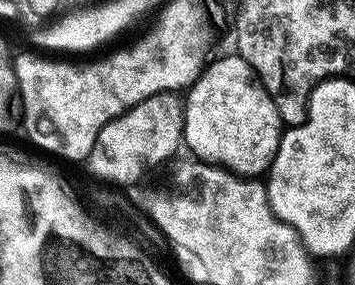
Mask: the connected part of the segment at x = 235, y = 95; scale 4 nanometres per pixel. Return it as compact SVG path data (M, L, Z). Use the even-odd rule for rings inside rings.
M240 56L233 58L217 58L206 65L192 86L188 87L183 98L185 108L184 145L194 154L194 159L211 166L220 166L232 174L240 174L242 178L256 179L264 175L273 162L275 152L281 143L283 123L275 108L275 100L263 88L257 73Z

